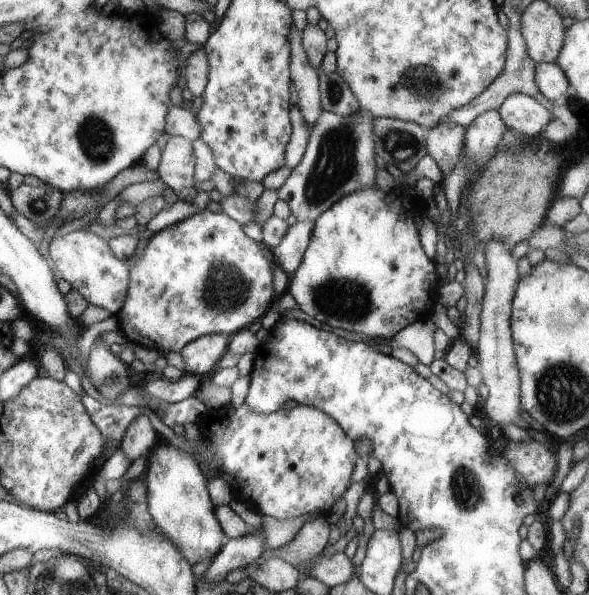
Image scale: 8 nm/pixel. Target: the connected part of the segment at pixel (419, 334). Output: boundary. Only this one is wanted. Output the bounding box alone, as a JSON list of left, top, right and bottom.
[356,320,437,365]

